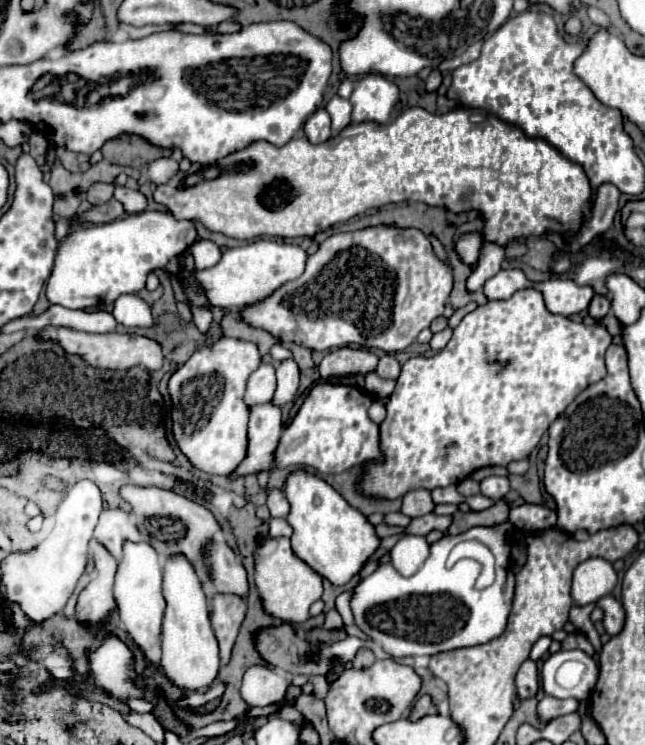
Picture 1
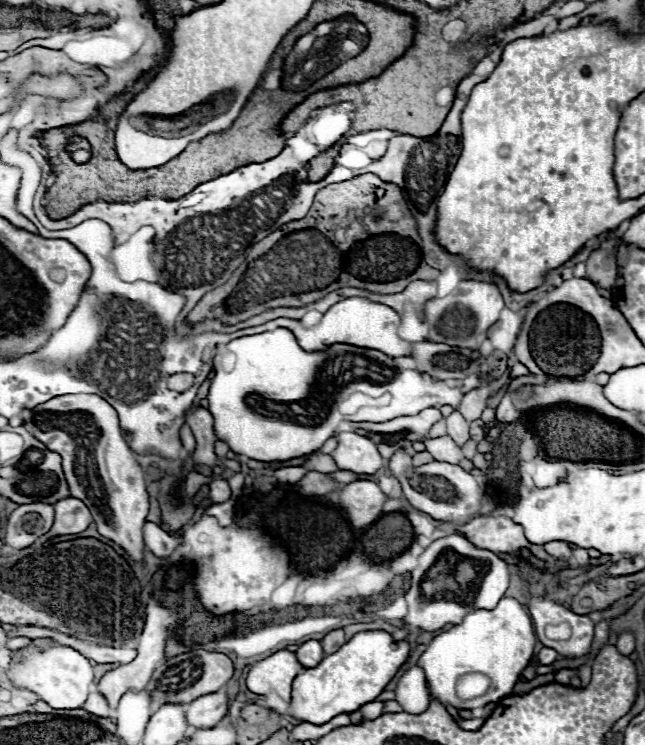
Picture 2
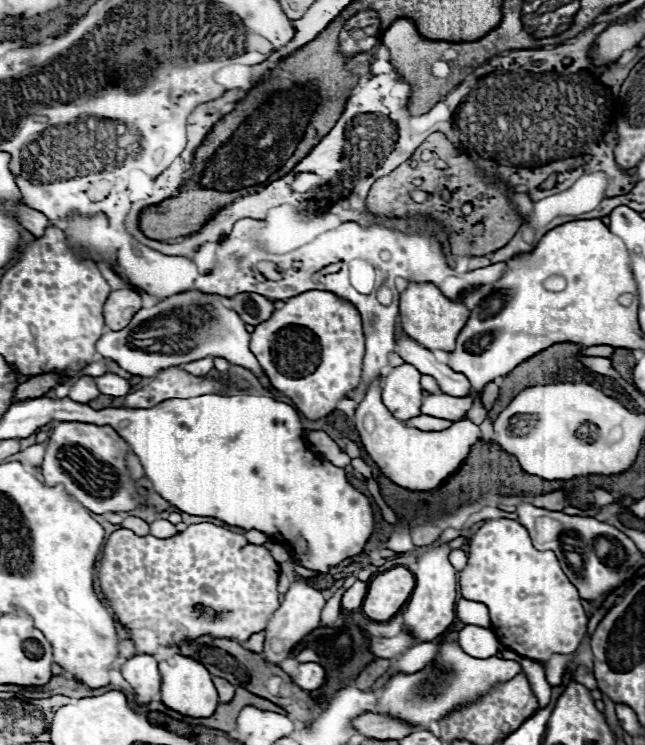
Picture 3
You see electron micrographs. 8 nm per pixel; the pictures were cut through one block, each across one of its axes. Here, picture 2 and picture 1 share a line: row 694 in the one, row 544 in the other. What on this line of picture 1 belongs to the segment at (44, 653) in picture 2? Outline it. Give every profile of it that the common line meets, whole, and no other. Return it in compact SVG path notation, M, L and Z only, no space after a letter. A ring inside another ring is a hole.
M92 480L76 482L60 502L54 514L52 532L40 542L34 550L10 554L2 562L2 584L6 586L4 598L8 602L20 604L20 608L28 614L30 620L42 622L50 618L66 606L72 596L78 578L86 568L86 552L88 542L92 538L94 526L98 524L98 516L102 510L102 494L100 488Z

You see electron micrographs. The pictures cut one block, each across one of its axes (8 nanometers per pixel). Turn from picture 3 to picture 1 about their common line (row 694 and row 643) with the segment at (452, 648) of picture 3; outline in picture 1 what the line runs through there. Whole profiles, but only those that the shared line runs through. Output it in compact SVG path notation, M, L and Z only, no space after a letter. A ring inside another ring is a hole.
M504 522L494 528L470 528L458 536L444 536L430 546L430 556L424 566L410 578L402 578L396 568L386 562L376 572L362 578L352 588L350 608L354 624L374 642L378 642L390 656L432 656L466 646L478 646L498 638L506 629L514 598L514 574L508 568L510 544L508 534L512 524ZM462 540L476 540L490 548L496 558L496 580L484 590L476 590L478 564L474 560L460 560L454 568L446 568L450 550Z

